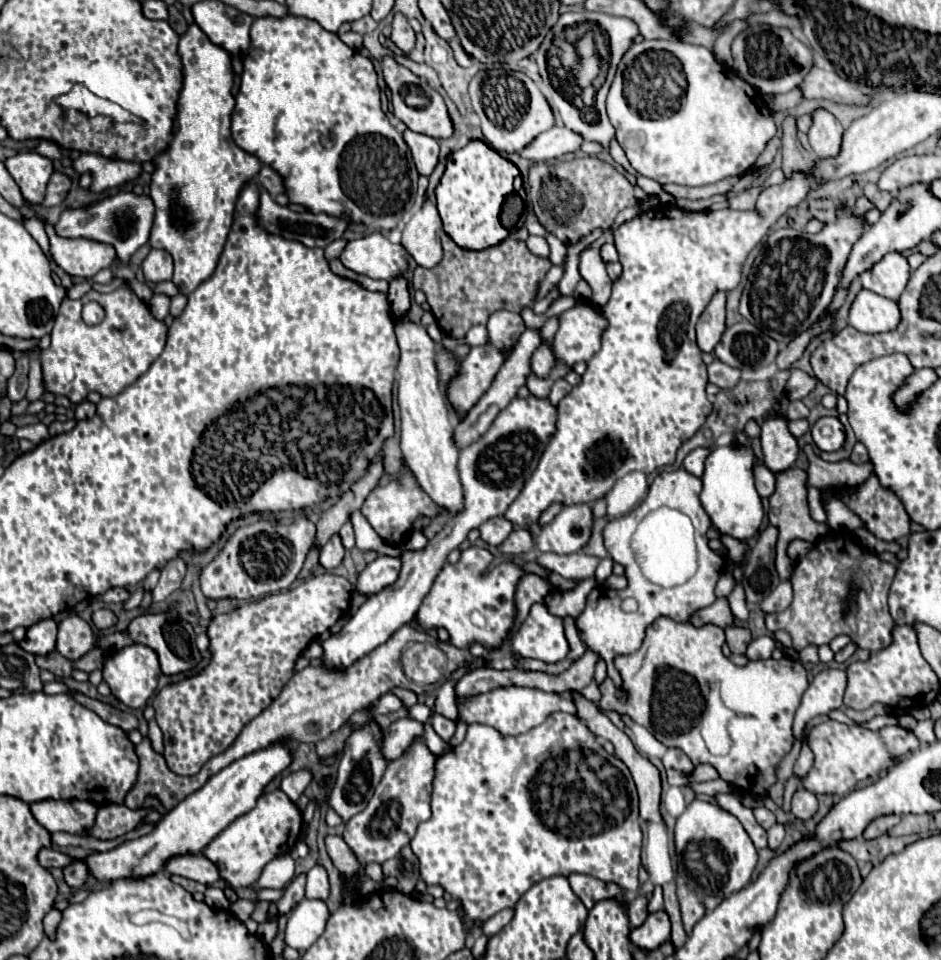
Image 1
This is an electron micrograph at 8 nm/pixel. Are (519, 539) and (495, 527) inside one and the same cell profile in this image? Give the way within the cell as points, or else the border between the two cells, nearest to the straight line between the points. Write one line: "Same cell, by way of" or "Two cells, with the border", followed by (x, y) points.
Two cells, with the border (496, 549), (504, 540), (508, 539), (508, 536), (512, 534), (515, 527)

